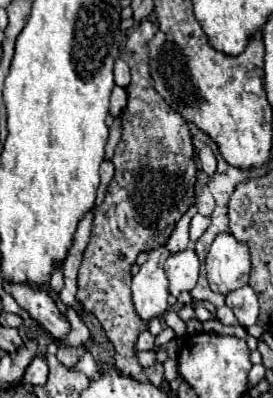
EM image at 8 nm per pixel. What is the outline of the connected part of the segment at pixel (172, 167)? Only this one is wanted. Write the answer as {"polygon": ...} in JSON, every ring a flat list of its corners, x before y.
{"polygon":[[140,21,122,53,122,59,132,71,132,81,126,87,128,105,122,115,122,139,112,157,116,173,108,185,104,203,96,209,90,243,78,271,76,293,76,301,84,311,96,315,108,339,114,343,116,365,132,377,144,373,136,355,136,339,142,331,148,331,148,321,140,319,134,309,128,283,130,267,138,253,160,247,172,235,178,219,192,205,196,183,194,145,188,123,158,95,150,75,148,41,156,31,158,27,152,21]]}

